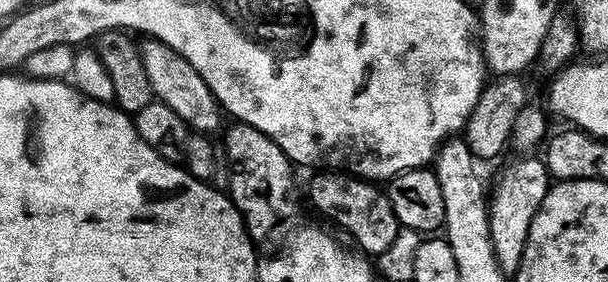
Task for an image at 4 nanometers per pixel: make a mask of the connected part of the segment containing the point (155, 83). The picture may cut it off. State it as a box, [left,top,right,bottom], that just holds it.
[138,37,221,136]

